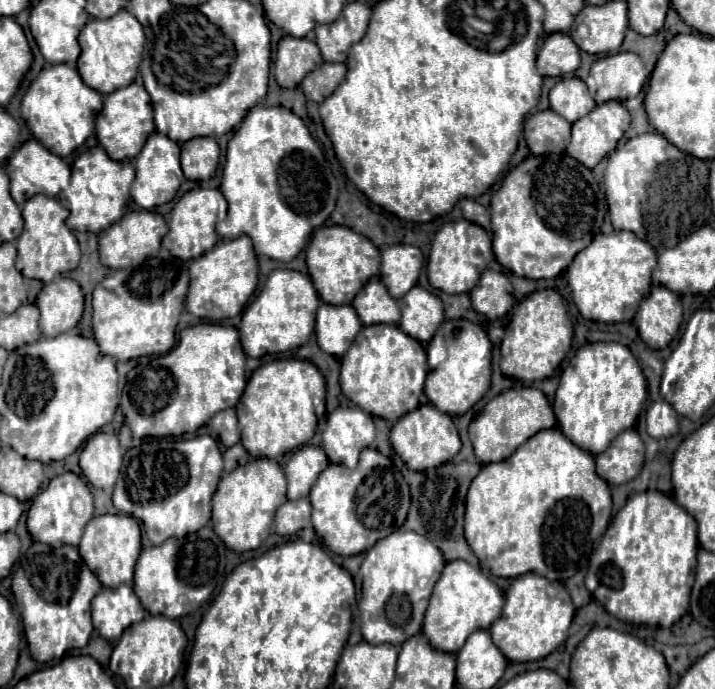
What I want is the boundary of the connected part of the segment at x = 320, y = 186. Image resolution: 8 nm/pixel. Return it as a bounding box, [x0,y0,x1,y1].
[216,105,338,261]

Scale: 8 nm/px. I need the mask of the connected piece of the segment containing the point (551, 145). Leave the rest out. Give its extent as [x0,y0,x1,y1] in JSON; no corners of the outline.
[524,109,570,155]

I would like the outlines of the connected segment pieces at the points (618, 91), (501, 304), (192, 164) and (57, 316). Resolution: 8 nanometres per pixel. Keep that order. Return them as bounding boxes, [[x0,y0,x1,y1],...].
[[586,53,648,103],[470,269,514,319],[182,137,220,181],[36,277,84,337]]

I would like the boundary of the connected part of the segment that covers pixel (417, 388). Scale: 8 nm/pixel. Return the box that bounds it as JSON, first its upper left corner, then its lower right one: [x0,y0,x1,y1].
[340,325,428,421]

